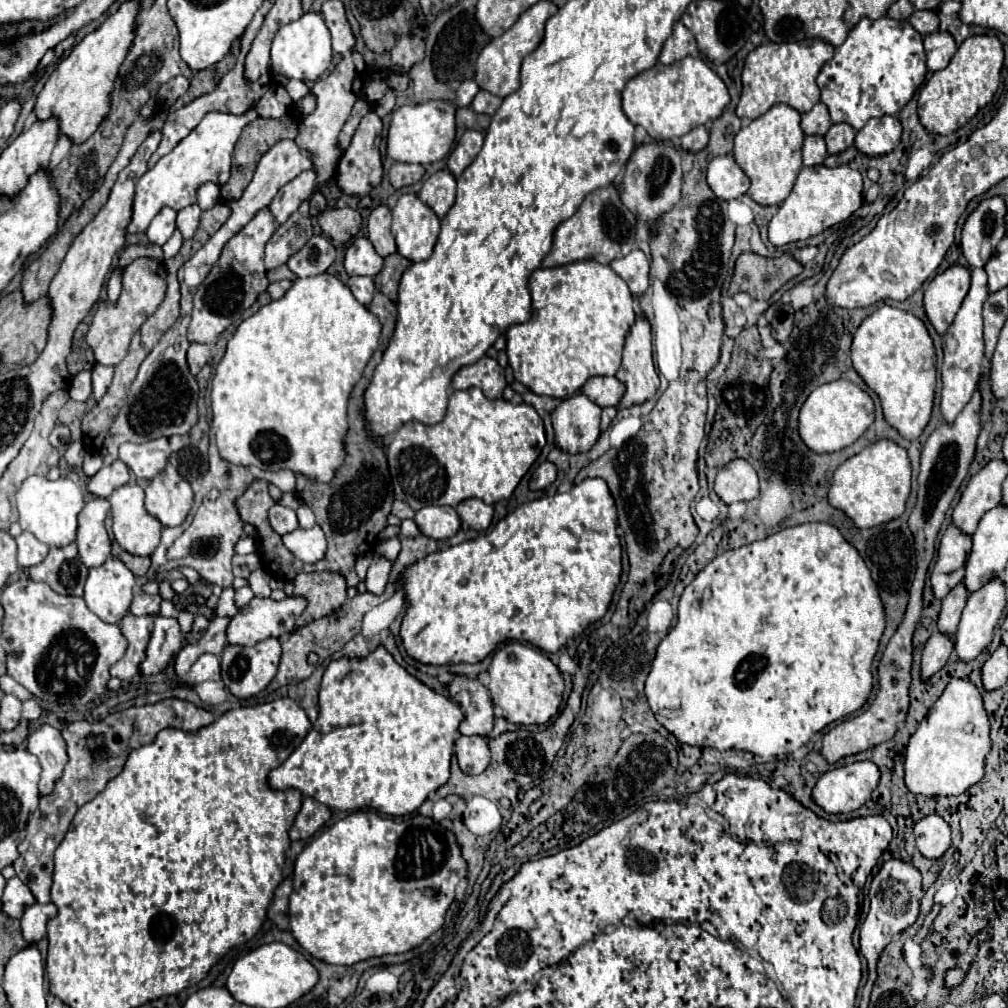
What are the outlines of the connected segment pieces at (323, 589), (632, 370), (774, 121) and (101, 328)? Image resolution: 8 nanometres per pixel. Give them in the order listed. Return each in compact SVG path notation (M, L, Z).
M321 571L321 573L299 573L293 579L295 595L307 599L307 607L299 617L297 625L321 619L339 609L347 599L347 581L341 573Z
M643 313L635 317L635 323L625 337L623 361L615 377L621 379L627 387L619 407L643 403L659 389L659 373L653 363L651 323Z
M773 105L765 115L753 119L747 127L743 127L735 135L733 157L737 165L745 171L751 181L749 197L759 205L781 205L793 189L793 183L801 171L801 147L803 147L803 131L801 131L801 115L789 105Z
M143 257L143 259L135 259L131 265L125 267L123 271L123 293L119 297L119 301L115 305L111 305L109 301L99 303L97 313L93 315L93 323L89 327L87 333L87 343L95 353L97 363L101 365L117 365L129 349L129 341L133 337L133 333L141 327L141 323L161 305L163 297L165 297L165 267L163 263Z

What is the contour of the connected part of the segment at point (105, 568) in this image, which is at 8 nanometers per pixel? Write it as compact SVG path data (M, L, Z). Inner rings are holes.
M109 557L103 565L89 571L83 599L99 619L117 623L129 609L133 585L135 575L129 567L121 559Z

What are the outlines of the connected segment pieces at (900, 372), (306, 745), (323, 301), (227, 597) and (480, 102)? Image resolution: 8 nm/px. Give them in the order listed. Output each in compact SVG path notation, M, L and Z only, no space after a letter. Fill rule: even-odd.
M881 305L873 315L863 319L859 329L855 331L851 345L851 361L861 379L877 393L885 421L895 427L901 437L917 439L929 423L935 395L935 347L923 321L907 311L895 309L891 305Z
M377 647L365 659L343 657L331 661L321 681L319 719L289 759L269 773L269 787L279 791L299 789L303 795L335 811L373 807L391 817L411 815L429 793L447 783L455 735L461 721L463 711L455 701L411 677L383 647Z
M321 273L321 275L313 275L313 277L305 277L305 279L295 279L291 289L281 299L263 305L255 315L241 321L241 325L233 333L231 341L227 343L227 351L225 351L223 359L219 361L219 365L215 369L215 377L211 381L211 411L213 411L211 427L217 437L219 455L233 465L255 465L259 469L269 469L269 471L291 469L295 473L303 473L317 481L331 481L335 475L335 469L343 463L343 455L345 455L341 441L343 441L343 435L347 433L349 395L353 391L353 385L361 379L367 361L375 353L375 349L379 345L379 335L381 335L379 319L353 297L351 289L337 275Z
M233 587L223 589L223 593L221 593L221 597L219 597L219 603L217 603L217 609L215 609L215 615L217 615L217 617L225 617L225 615L233 617L237 611L239 611L239 609L237 609L235 603L233 603Z
M479 91L471 103L471 109L477 111L477 113L487 113L487 115L493 115L499 107L501 107L503 99L489 93L489 91Z

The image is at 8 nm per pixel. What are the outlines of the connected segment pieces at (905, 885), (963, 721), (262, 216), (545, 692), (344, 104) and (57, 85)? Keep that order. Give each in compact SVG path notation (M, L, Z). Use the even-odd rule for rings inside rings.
M891 859L873 877L869 897L871 897L871 909L861 925L861 953L865 955L865 959L871 967L871 973L873 973L883 949L891 943L891 937L895 933L903 933L919 917L919 899L923 897L921 873L905 861ZM901 923L903 923L903 927L901 927Z
M951 679L943 695L935 701L929 715L923 719L915 735L909 739L907 751L905 751L905 785L915 795L929 795L929 797L949 797L949 795L961 795L971 785L979 783L983 779L983 761L989 753L989 719L983 707L983 699L977 691L977 687L971 681L963 679Z
M263 207L241 231L237 231L221 251L221 257L199 285L193 297L193 313L187 329L187 339L195 343L217 343L217 337L249 309L258 295L269 286L267 269L264 263L265 243L277 229L277 221L269 207Z
M511 641L499 647L489 665L489 693L495 705L501 707L503 717L517 725L539 725L547 723L559 709L563 695L563 677L557 665L541 651L531 645Z
M349 51L347 55L343 55L343 59L337 63L337 69L333 69L327 79L319 81L311 87L311 93L315 95L317 107L313 113L309 113L299 123L299 135L295 137L295 143L313 153L313 163L315 163L315 171L319 175L319 179L317 179L319 185L335 173L335 165L337 165L337 159L341 155L341 151L337 147L337 137L339 137L343 123L351 115L353 103L359 97L365 73L367 73L367 65L365 65L363 55L357 51Z
M125 1L115 15L109 15L99 29L85 35L83 41L73 47L69 57L57 65L57 69L47 79L43 91L37 95L37 103L33 109L37 119L59 119L59 133L67 135L75 145L87 141L109 111L109 93L119 65L123 63L127 47L133 39L135 15L137 3Z

